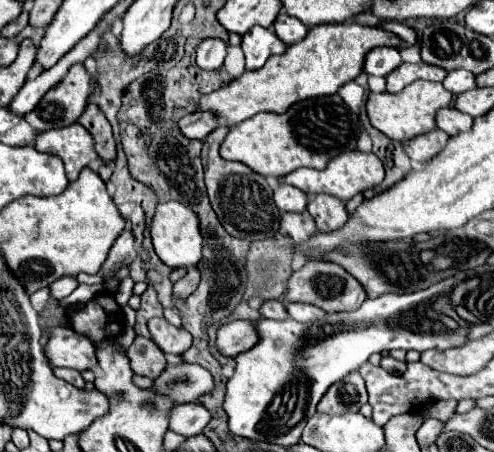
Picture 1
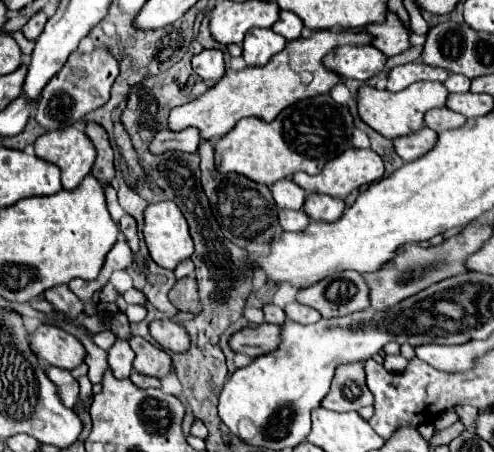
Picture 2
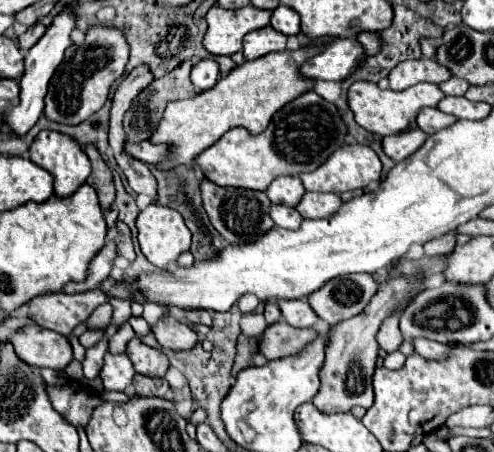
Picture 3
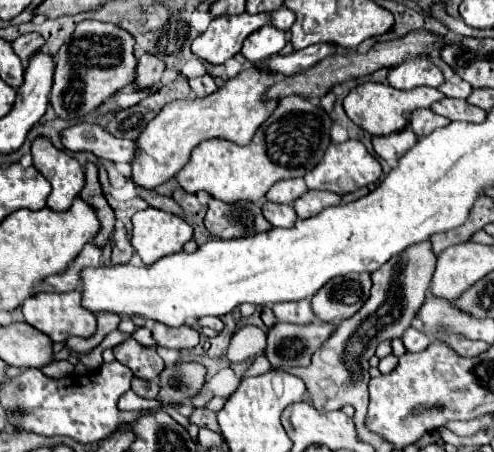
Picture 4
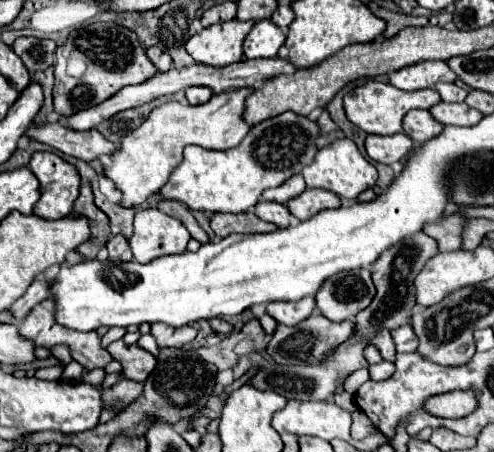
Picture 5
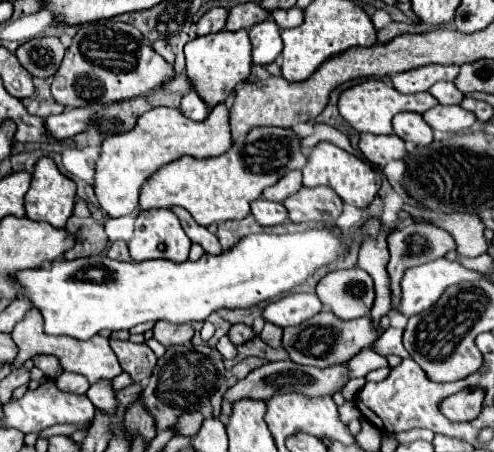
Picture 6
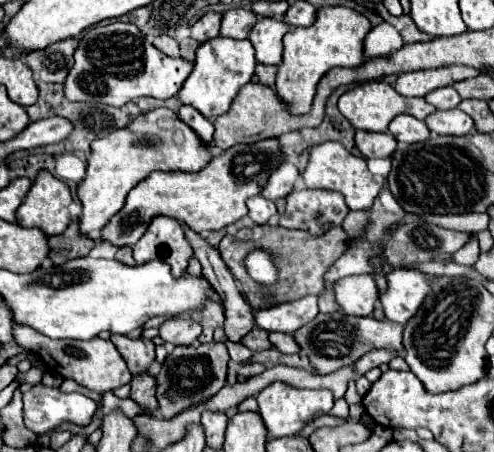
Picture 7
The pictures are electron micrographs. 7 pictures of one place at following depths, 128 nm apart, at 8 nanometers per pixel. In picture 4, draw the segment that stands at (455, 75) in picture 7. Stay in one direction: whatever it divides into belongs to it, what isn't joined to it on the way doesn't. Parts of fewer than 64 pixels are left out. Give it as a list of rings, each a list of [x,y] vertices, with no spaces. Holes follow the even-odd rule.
[[[418,58],[414,62],[402,62],[394,66],[388,74],[388,84],[398,90],[410,90],[418,86],[440,86],[444,74],[428,58]]]

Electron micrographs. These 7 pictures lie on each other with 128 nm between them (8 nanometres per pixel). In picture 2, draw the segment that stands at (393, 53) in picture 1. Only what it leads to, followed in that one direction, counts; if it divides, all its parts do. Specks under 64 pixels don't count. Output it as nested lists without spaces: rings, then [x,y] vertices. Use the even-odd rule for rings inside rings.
[[[340,46],[326,56],[324,64],[338,72],[342,78],[368,80],[378,76],[388,62],[388,56],[370,46]]]

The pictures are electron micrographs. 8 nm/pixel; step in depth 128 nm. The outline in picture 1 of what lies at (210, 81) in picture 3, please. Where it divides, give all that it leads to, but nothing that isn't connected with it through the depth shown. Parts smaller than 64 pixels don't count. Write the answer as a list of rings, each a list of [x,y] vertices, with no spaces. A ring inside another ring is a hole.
[[[206,38],[196,46],[196,64],[204,70],[218,70],[226,58],[226,42],[220,38]]]

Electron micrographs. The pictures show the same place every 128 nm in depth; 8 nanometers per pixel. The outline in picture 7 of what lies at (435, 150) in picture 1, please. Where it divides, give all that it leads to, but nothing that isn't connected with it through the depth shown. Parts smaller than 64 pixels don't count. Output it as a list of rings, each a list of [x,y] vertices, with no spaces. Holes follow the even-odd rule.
[[[356,132],[356,146],[364,158],[390,158],[396,152],[396,138],[390,132]]]

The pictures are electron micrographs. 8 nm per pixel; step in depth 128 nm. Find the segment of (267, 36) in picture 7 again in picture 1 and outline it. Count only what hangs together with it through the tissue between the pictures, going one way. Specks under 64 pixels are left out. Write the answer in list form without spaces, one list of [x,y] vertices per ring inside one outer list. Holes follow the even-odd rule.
[[[256,26],[242,36],[242,50],[246,56],[246,70],[260,70],[274,54],[284,54],[286,46],[268,28]]]

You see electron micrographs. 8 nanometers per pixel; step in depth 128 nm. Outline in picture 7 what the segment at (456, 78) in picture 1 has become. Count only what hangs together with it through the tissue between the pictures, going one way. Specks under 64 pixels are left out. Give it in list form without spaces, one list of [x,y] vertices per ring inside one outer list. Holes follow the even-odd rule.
[[[442,86],[442,88],[436,88],[436,92],[430,92],[424,96],[430,104],[434,104],[438,110],[450,110],[450,108],[456,108],[460,104],[460,96],[458,92],[452,88],[452,86]]]

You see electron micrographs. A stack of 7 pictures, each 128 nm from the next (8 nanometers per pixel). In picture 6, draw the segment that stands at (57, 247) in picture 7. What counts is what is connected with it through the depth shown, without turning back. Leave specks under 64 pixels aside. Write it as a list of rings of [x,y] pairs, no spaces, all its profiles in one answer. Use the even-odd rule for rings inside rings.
[[[82,198],[76,200],[76,208],[74,208],[72,216],[66,222],[66,230],[76,236],[74,248],[70,248],[64,254],[66,260],[84,258],[84,256],[96,256],[108,244],[108,236],[104,234],[104,224],[90,214],[88,204]]]

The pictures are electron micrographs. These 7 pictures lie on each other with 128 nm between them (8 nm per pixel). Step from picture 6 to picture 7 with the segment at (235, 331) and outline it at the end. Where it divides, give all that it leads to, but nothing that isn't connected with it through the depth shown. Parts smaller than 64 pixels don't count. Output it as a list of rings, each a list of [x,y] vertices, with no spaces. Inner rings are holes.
[[[254,326],[242,340],[240,340],[246,348],[250,348],[252,352],[258,352],[258,350],[268,350],[272,348],[272,344],[268,342],[268,332],[260,330],[258,326]]]

